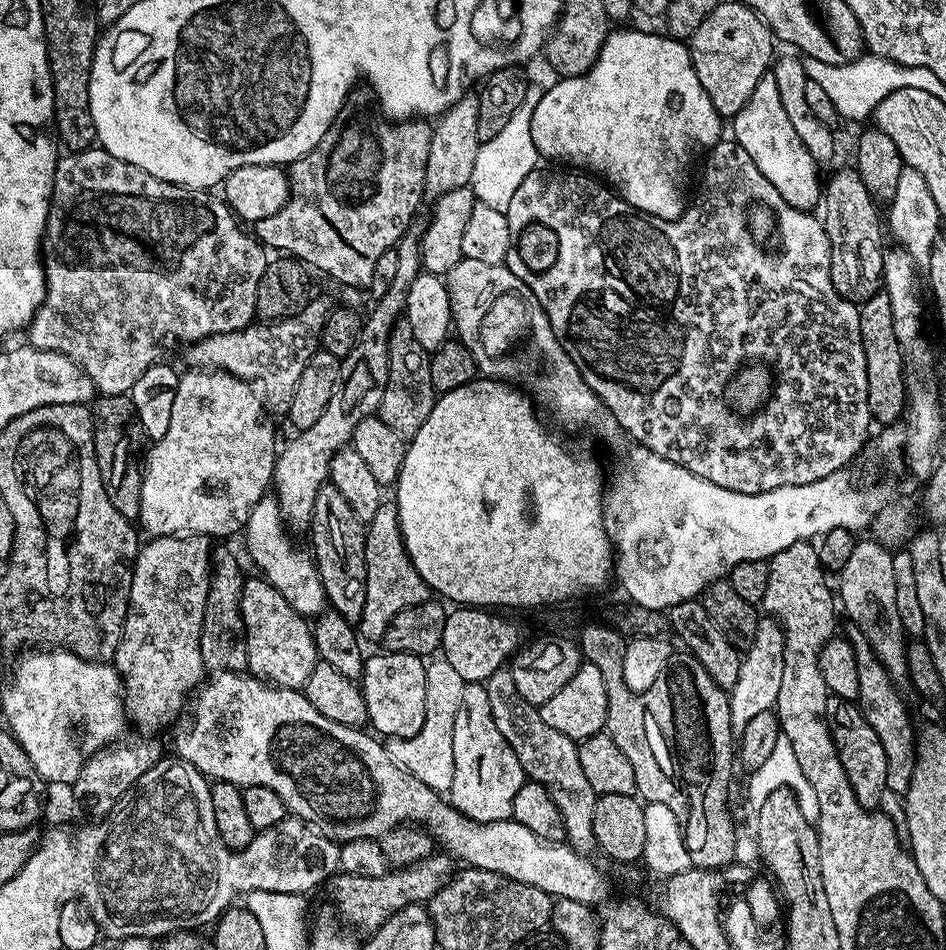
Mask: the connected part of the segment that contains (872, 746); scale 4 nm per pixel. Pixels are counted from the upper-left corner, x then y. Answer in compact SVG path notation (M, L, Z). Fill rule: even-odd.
M829 695L824 717L830 730L830 738L834 738L834 746L838 750L842 770L846 770L846 778L854 790L854 798L866 809L879 809L880 799L886 796L888 783L886 782L886 750L882 750L882 742L878 742L878 734L874 734L874 726L866 722L859 703L843 700L834 695Z

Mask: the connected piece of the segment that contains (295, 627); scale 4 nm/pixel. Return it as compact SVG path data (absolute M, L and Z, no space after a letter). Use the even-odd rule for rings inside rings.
M263 578L255 579L245 579L240 603L248 655L247 671L268 686L303 689L318 662L309 621L297 614L275 586Z

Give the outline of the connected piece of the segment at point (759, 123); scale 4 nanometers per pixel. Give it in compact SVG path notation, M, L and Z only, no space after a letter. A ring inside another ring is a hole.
M765 74L758 86L754 86L754 94L750 94L747 104L737 116L731 117L731 135L736 143L754 158L754 164L766 178L770 178L770 186L782 194L782 198L790 206L812 210L822 200L821 169L816 160L802 146L802 138L790 126L790 118L786 118L786 110L782 110L782 98L778 98L778 86L770 74Z

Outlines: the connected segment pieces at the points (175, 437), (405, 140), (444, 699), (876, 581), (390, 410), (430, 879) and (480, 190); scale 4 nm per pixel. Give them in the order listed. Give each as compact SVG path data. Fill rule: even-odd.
M188 370L180 377L178 382L178 394L174 394L174 410L170 414L170 427L166 434L162 434L160 440L151 445L143 465L144 481L142 482L142 502L140 503L139 527L149 533L149 537L178 536L181 534L199 534L209 538L215 536L232 536L241 531L242 526L247 525L250 514L259 500L265 496L272 484L272 475L276 469L278 455L278 443L276 444L276 428L272 425L273 417L264 416L265 405L258 395L255 387L247 380L239 380L237 376L231 376L229 372L219 370Z
M349 111L343 118L337 119L331 130L302 158L298 158L287 169L288 174L288 201L286 206L282 206L279 214L270 214L270 218L262 218L255 221L255 239L260 242L265 249L281 248L281 253L303 262L305 265L313 264L320 272L325 272L328 276L333 276L340 284L368 284L372 280L372 275L376 272L376 263L384 255L391 253L401 238L409 231L412 219L416 216L416 211L420 208L420 199L425 199L424 179L426 178L426 162L430 154L430 142L432 141L432 128L424 125L424 122L383 122L384 124L367 124L368 116L364 112L356 113Z
M436 658L426 670L426 722L414 738L391 738L386 747L390 758L414 778L426 782L426 786L437 790L451 789L454 782L454 742L452 731L462 706L462 690L466 681L456 673L454 666L443 658Z
M861 539L856 543L854 554L850 554L846 566L839 573L838 600L842 605L843 615L845 612L852 619L851 623L855 628L862 630L862 634L870 642L874 654L878 654L882 666L886 666L893 681L900 682L903 676L905 679L909 675L908 650L902 618L898 614L893 553L875 539L867 539Z
M406 318L396 320L394 327L388 333L387 350L387 386L376 414L386 423L386 426L393 427L400 436L409 440L422 428L422 424L430 416L430 410L438 399L438 393L431 381L431 355L424 346L421 346ZM402 326L408 328L408 334L402 332Z
M433 854L399 870L389 870L382 874L382 878L358 878L358 874L340 872L330 881L332 900L340 911L339 919L347 922L353 929L368 928L369 933L374 933L391 916L398 914L398 910L408 904L424 904L438 893L438 890L442 890L454 876L452 864L454 865L453 857Z
M536 86L529 87L522 106L514 110L514 118L510 118L509 124L502 129L502 134L480 145L478 158L474 158L474 174L470 185L479 203L494 206L494 210L507 213L510 198L514 198L514 190L522 186L522 178L526 178L526 174L537 171L538 153L532 137L532 119L541 95L541 89L536 89Z

